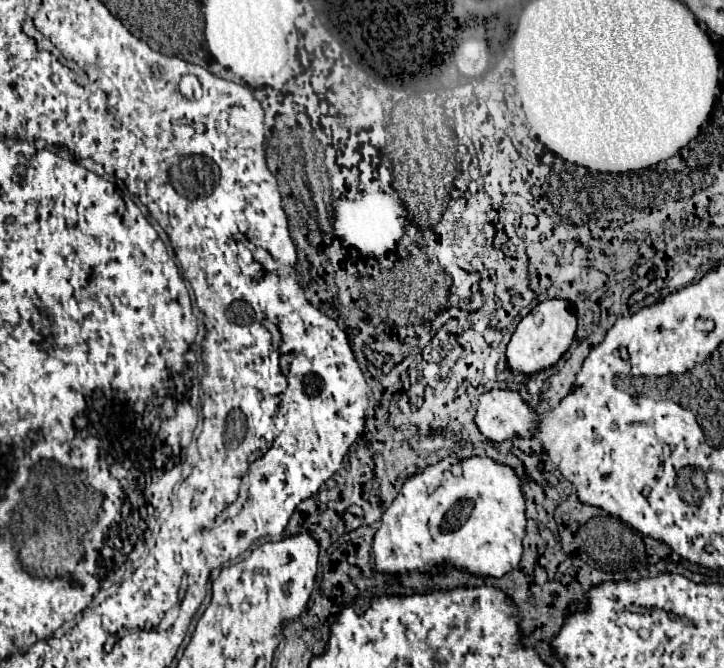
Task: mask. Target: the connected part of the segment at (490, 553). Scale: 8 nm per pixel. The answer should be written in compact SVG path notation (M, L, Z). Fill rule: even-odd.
M446 457L434 465L428 465L422 473L412 475L400 489L398 497L394 499L394 503L386 509L386 513L382 515L382 525L374 535L374 545L372 545L372 555L374 555L374 569L382 571L382 573L410 573L410 571L436 571L442 565L452 565L452 567L460 567L460 569L468 569L474 575L490 575L490 577L502 577L506 573L510 573L512 569L518 567L520 557L522 557L522 539L526 535L526 497L522 493L522 481L516 475L516 471L510 465L498 463L490 457L466 457L466 459L458 459L458 457ZM452 463L460 463L460 473L454 473L450 467Z

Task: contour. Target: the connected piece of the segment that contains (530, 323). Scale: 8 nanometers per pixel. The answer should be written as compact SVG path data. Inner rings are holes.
M568 299L542 301L518 323L506 349L508 365L512 367L512 371L526 375L546 369L554 365L562 357L562 353L570 347L574 333L576 333L576 313L572 309L572 303Z

